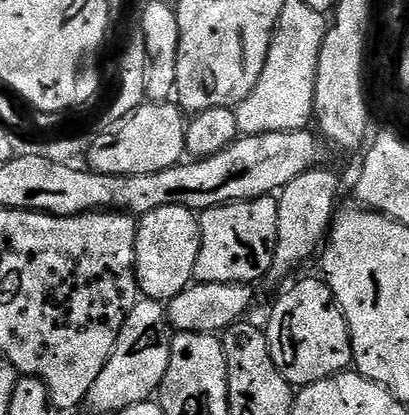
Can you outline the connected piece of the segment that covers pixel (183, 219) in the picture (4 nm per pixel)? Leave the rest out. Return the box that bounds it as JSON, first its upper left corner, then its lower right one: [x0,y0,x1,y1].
[136,206,200,302]

